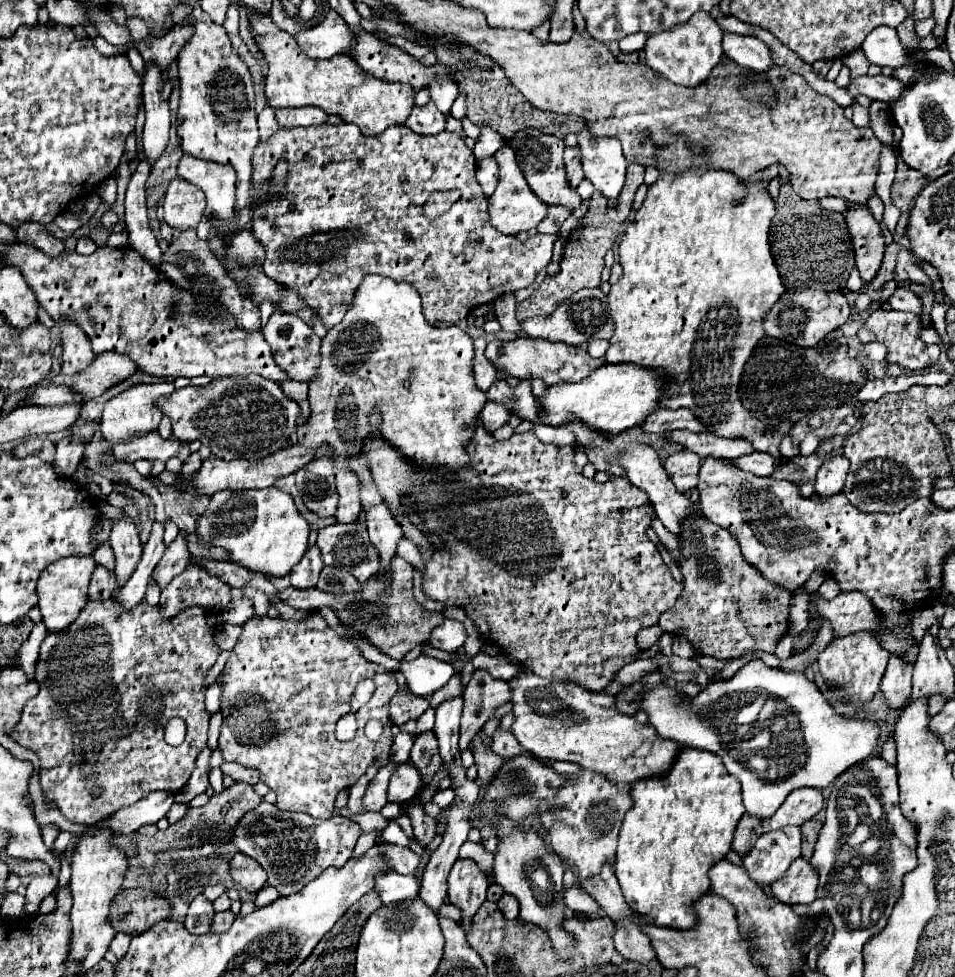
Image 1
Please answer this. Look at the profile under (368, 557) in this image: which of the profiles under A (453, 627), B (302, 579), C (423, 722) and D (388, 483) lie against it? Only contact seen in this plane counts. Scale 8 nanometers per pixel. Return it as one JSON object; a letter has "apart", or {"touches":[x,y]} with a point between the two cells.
{"A":"apart","B":{"touches":[319,555]},"C":"apart","D":"apart"}

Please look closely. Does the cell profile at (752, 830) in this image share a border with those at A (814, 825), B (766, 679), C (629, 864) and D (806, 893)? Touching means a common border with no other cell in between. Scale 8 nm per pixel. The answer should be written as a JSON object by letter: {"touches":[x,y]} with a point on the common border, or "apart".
{"A":"apart","B":{"touches":[753,815]},"C":{"touches":[734,830]},"D":"apart"}

